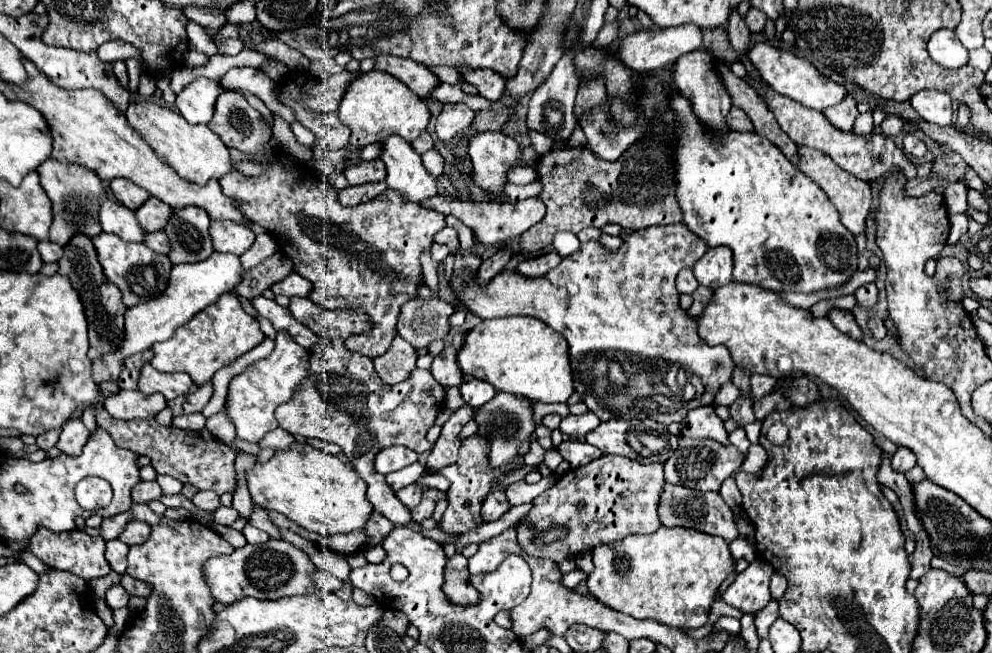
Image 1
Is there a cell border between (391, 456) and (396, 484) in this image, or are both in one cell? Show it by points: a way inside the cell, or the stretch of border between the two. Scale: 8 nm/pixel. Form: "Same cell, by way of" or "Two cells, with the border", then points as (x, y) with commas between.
Two cells, with the border (385, 476), (396, 471), (400, 471), (400, 469), (404, 469), (404, 467), (407, 467), (408, 465), (411, 465), (412, 463), (415, 463), (418, 460)

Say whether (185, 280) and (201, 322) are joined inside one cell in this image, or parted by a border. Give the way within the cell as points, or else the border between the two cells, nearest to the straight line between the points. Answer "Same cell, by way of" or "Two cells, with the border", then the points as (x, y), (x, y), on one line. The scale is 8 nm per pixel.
Two cells, with the border (151, 350), (154, 343), (167, 341), (178, 327), (190, 322), (190, 319), (196, 313), (203, 311), (208, 305), (216, 303), (222, 295), (232, 292)

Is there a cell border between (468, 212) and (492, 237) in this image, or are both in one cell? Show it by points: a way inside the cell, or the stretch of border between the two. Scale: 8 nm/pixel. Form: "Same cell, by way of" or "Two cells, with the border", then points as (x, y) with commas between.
Same cell, by way of (482, 226)

